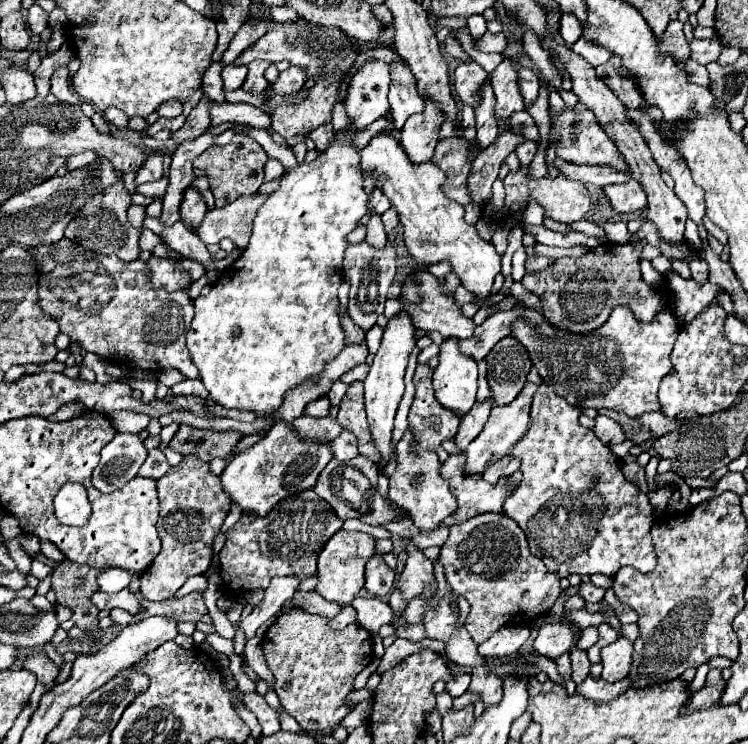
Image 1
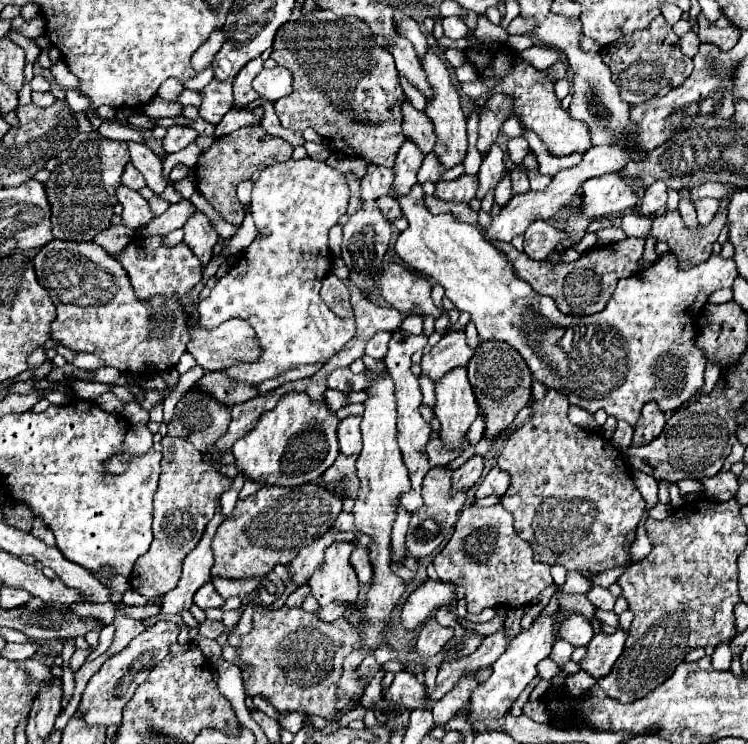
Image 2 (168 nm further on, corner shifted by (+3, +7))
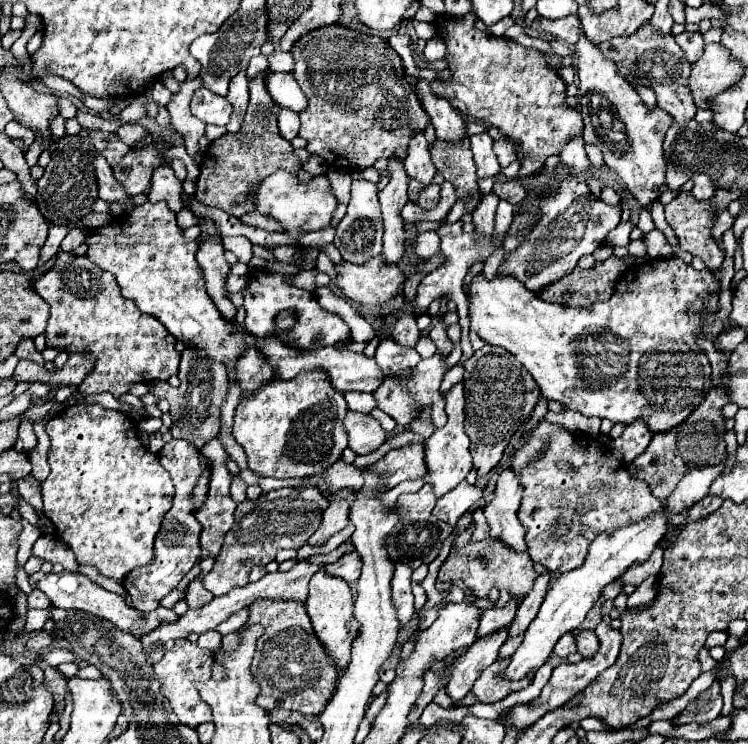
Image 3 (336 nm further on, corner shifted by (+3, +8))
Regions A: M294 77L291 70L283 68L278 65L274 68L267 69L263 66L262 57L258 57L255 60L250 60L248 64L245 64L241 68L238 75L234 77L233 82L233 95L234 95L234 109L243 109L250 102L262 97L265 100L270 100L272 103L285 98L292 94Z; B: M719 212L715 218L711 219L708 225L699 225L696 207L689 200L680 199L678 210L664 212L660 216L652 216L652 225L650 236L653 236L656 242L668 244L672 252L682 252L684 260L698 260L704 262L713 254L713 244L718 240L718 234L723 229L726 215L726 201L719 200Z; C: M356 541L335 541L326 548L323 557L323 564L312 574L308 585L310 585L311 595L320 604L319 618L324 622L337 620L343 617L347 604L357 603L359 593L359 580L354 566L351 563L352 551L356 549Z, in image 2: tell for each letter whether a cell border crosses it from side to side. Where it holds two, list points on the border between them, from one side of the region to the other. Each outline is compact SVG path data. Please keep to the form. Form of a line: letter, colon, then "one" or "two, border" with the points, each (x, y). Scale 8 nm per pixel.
A: two, border (264, 68), (251, 81), (253, 89), (261, 96)
B: two, border (678, 210), (681, 220), (685, 224), (692, 228), (699, 226)
C: one

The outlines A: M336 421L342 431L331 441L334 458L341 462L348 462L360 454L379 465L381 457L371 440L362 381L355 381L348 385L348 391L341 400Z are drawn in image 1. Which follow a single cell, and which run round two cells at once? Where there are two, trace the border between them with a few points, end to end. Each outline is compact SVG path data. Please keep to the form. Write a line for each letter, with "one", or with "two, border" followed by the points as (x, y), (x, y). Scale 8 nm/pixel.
A: two, border (342, 429), (346, 428), (357, 440), (357, 450), (359, 453)

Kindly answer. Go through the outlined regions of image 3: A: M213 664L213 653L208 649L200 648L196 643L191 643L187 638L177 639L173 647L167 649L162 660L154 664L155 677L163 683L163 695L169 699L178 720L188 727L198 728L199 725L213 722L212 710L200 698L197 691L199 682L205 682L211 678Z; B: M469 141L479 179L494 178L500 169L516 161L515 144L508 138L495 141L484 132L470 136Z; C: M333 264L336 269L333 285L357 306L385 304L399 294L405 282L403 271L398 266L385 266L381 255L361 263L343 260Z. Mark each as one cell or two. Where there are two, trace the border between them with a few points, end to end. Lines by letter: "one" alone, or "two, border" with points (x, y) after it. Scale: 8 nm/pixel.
A: one
B: two, border (493, 140), (491, 149), (497, 162), (502, 167)
C: one

